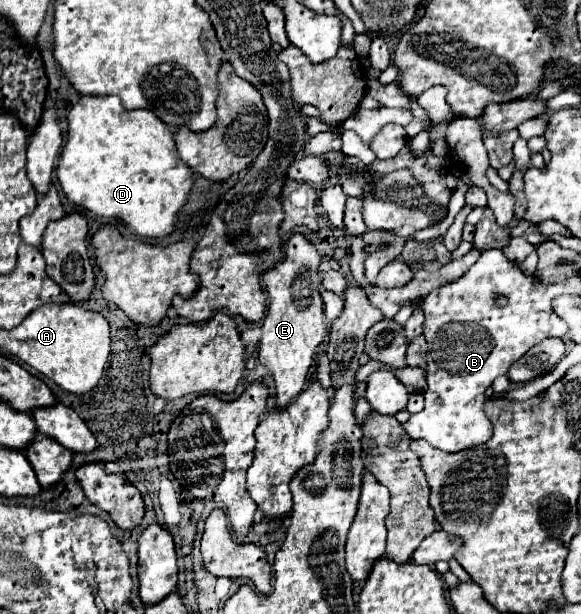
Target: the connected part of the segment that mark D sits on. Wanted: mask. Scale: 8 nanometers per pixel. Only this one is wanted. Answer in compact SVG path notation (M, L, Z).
M78 96L78 102L70 104L68 106L68 134L66 134L66 144L60 152L60 162L58 162L58 182L62 186L62 192L66 194L66 198L84 208L84 210L90 210L92 214L98 214L98 216L106 216L106 218L120 218L128 228L130 232L138 234L138 236L148 236L148 238L162 238L166 234L170 234L174 230L174 224L176 224L176 214L180 210L180 206L186 202L186 196L192 188L192 170L180 160L178 152L176 152L176 144L174 144L174 136L172 136L172 130L168 124L164 124L154 112L148 112L148 110L126 110L120 102L118 96Z

